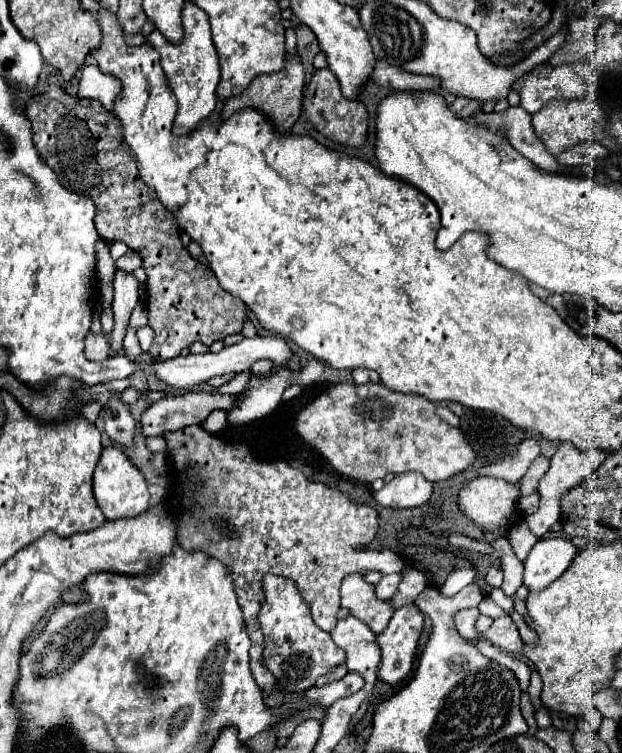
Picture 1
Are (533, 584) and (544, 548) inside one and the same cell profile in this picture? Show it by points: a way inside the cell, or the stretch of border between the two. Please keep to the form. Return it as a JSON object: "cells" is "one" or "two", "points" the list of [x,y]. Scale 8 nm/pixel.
{"cells":"one","points":[[529,577]]}

